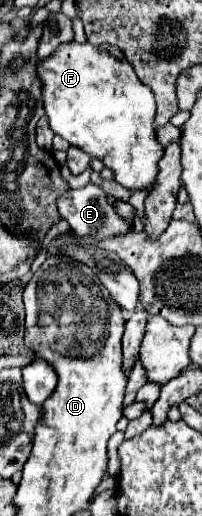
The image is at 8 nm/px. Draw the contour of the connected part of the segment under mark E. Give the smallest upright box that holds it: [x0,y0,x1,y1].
[57,182,133,240]

